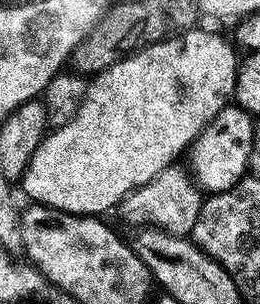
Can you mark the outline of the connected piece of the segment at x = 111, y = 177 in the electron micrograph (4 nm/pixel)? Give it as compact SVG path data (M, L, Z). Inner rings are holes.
M193 28L185 33L176 35L175 38L167 38L153 46L145 46L139 54L133 54L130 58L123 58L118 64L114 64L109 70L103 70L101 74L95 75L94 81L88 87L88 99L82 104L77 116L72 122L60 129L53 129L45 138L38 152L29 164L27 172L22 179L22 186L26 193L32 197L33 203L41 206L49 206L55 210L61 210L67 214L82 214L85 216L108 216L112 209L119 207L124 199L134 191L140 190L146 184L150 184L159 178L162 172L177 165L180 157L187 155L195 146L197 138L205 128L211 126L214 119L222 113L233 101L236 93L236 71L238 69L238 50L231 41L228 42L220 34L211 34L208 30Z

